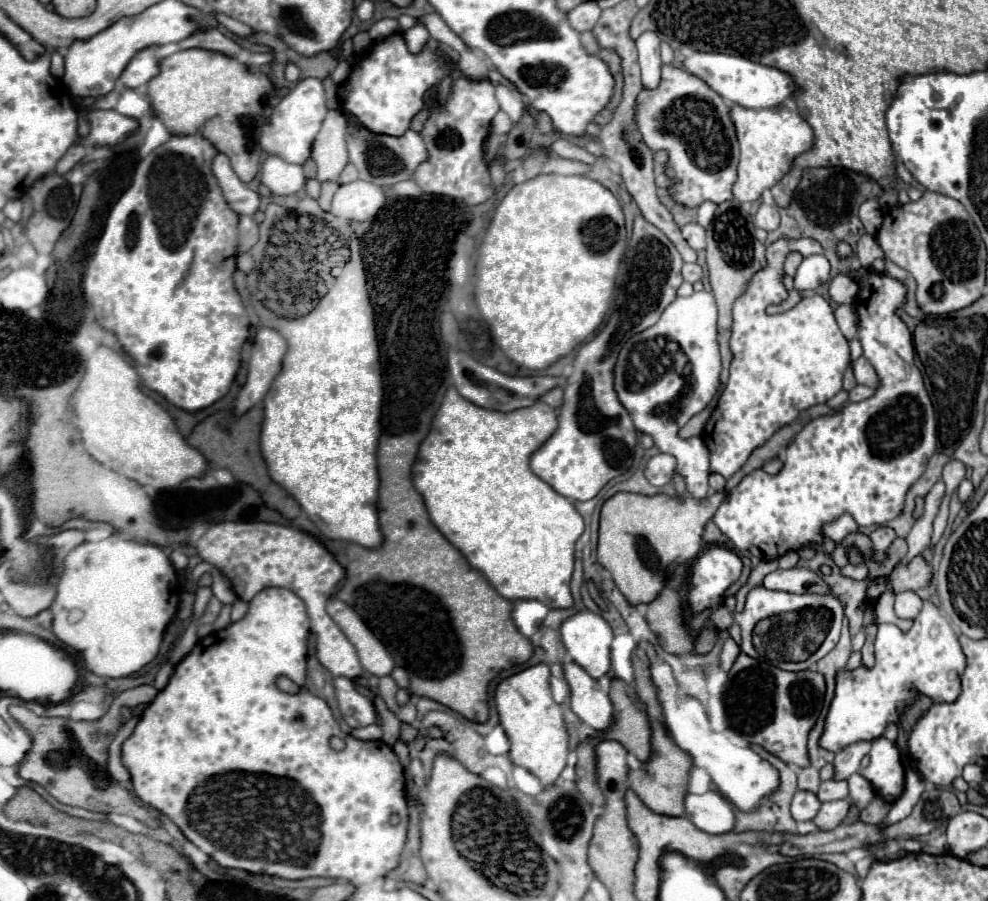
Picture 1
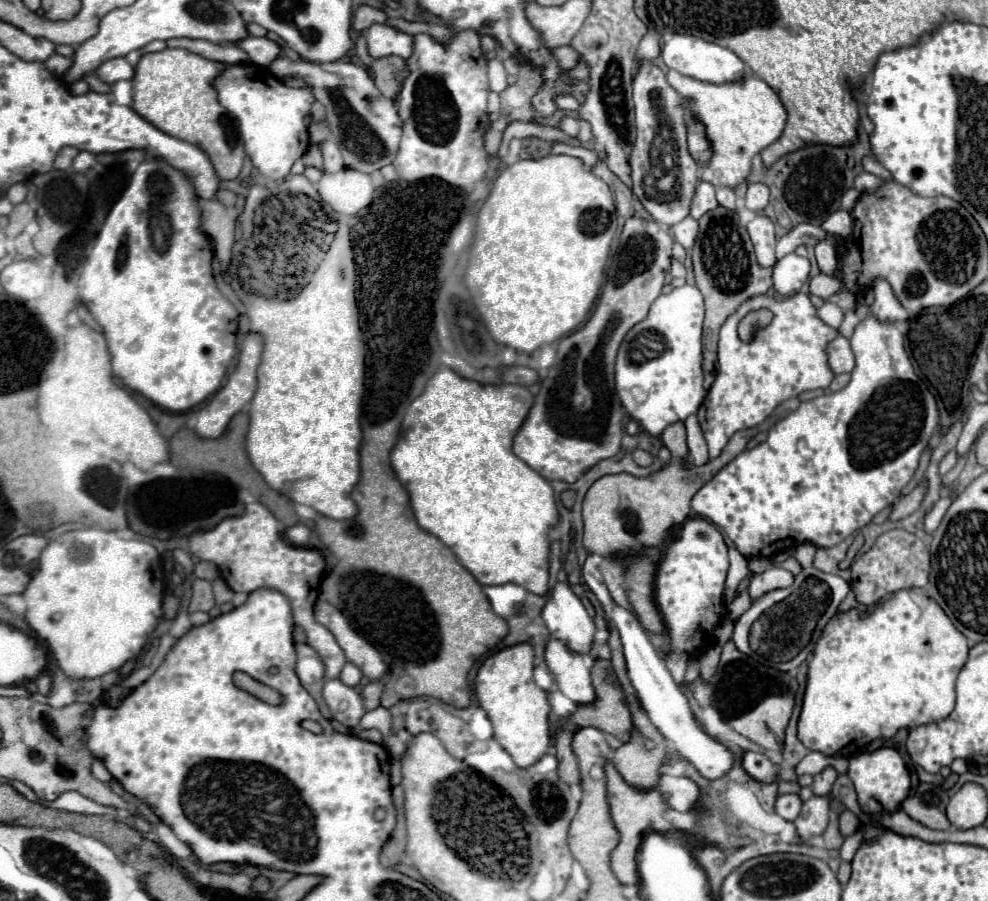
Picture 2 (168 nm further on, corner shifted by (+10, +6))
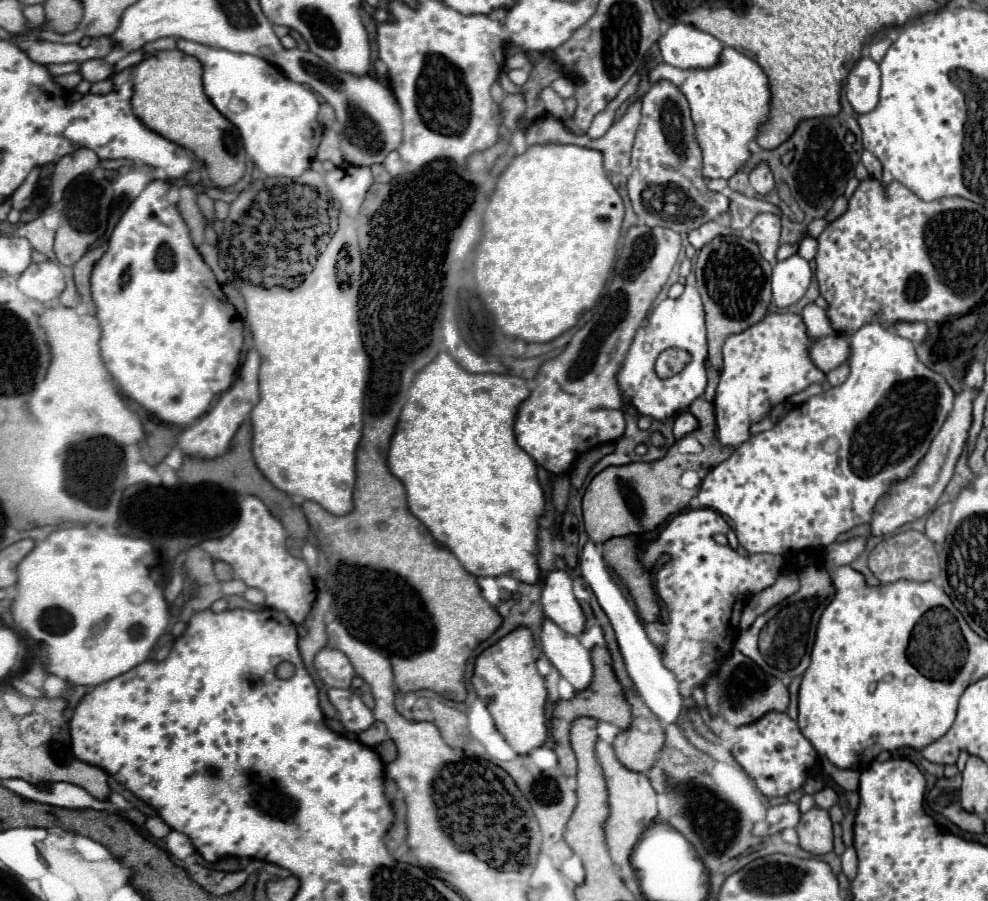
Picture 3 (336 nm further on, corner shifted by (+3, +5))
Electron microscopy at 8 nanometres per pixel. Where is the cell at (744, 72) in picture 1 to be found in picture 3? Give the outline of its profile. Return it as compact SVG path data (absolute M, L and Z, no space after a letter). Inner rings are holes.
M676 23L658 39L658 47L668 65L680 69L708 69L708 65L716 65L722 43L692 25Z

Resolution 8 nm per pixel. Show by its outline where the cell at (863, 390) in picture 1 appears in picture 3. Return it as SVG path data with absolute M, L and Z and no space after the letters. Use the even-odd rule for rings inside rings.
M842 363L836 369L826 373L826 379L830 385L842 385L846 381L846 377L848 377L848 363Z

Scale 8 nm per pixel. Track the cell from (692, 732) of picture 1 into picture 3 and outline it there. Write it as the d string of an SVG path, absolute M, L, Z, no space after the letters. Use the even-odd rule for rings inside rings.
M586 541L584 549L582 549L582 557L580 557L580 573L586 579L592 593L596 595L600 607L604 609L604 613L610 619L610 625L612 625L612 629L616 633L620 653L622 653L624 663L626 663L626 671L628 671L632 683L636 685L636 691L640 693L644 703L652 709L652 713L662 723L676 723L676 719L678 719L678 715L682 711L682 697L678 693L678 681L676 681L674 673L668 671L662 665L660 651L662 654L666 637L658 628L655 630L655 638L648 637L642 623L640 623L640 619L638 619L638 615L636 615L636 611L634 611L634 607L626 601L620 587L612 581L612 576L603 558L603 553L600 553L598 545L592 543L592 541Z

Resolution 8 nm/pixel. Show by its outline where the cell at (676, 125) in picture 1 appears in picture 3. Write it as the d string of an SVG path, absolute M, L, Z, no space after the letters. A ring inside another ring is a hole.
M730 193L730 215L732 215L732 229L734 231L744 231L750 223L752 217L756 217L756 213L774 213L774 215L782 215L780 207L774 203L768 203L764 199L756 199L756 197L746 197L742 193Z

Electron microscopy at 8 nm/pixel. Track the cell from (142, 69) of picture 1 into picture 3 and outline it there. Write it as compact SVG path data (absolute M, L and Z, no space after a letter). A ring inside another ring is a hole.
M84 61L80 63L80 75L82 79L90 81L90 83L96 83L96 81L104 81L106 77L112 75L112 65L106 63L106 61Z

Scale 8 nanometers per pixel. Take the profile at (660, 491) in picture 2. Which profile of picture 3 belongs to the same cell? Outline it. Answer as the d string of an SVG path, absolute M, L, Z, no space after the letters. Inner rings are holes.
M702 397L694 399L688 407L688 411L698 419L698 429L694 429L694 437L702 443L704 451L698 455L680 453L678 445L672 445L668 453L652 463L628 463L628 465L612 465L600 471L590 485L586 487L586 493L582 497L582 515L584 515L584 527L588 537L594 543L604 543L610 537L618 535L632 535L642 531L656 529L670 513L680 513L688 507L690 499L698 493L696 489L682 489L680 475L686 469L694 469L700 475L706 475L710 467L718 465L720 461L726 461L732 455L732 447L722 445L716 439L714 433L714 405L704 401Z

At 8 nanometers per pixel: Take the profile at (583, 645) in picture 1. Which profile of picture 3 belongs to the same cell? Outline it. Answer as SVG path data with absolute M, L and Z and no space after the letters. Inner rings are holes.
M552 569L544 577L542 587L544 615L566 633L580 635L584 631L584 613L572 593L572 577L562 569Z

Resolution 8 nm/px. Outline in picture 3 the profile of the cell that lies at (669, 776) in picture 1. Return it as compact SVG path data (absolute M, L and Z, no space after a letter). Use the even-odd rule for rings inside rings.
M616 645L616 679L620 681L620 685L624 689L624 695L626 695L626 701L632 707L632 723L630 723L628 729L624 729L624 731L620 731L616 735L616 739L614 739L614 751L616 751L618 761L624 767L628 767L632 771L638 771L638 773L646 773L654 765L658 751L664 747L664 727L658 721L658 717L644 705L644 701L640 699L640 695L636 693L636 689L634 689L634 685L632 685L628 673L626 673L626 669L624 669L624 661L620 657L618 645Z

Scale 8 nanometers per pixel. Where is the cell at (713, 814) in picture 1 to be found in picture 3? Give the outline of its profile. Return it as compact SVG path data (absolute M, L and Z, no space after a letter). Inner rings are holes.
M652 767L652 769L646 773L646 777L650 779L650 785L654 787L654 791L664 793L664 773L662 773L660 767Z

